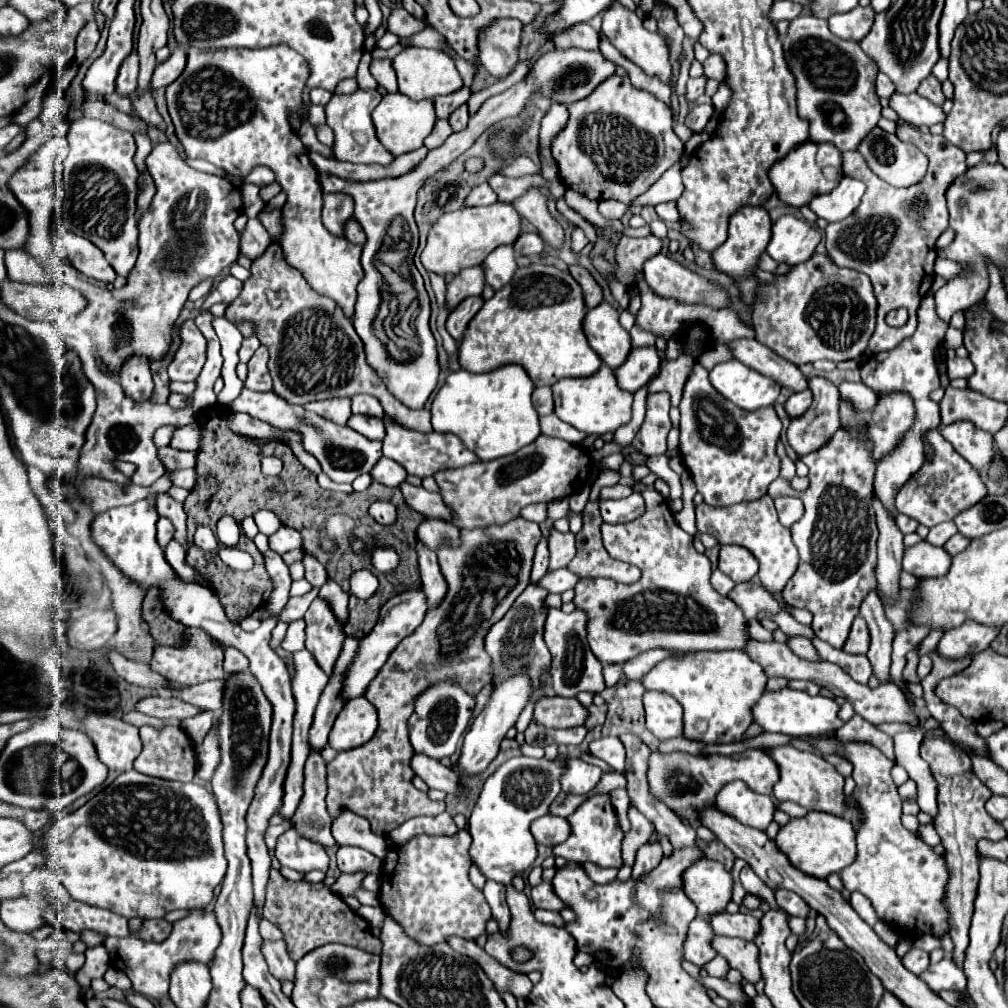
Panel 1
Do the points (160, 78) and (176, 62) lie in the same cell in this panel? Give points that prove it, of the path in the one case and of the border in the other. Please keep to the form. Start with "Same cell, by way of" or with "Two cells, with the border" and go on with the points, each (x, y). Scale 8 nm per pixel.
Same cell, by way of (167, 70)

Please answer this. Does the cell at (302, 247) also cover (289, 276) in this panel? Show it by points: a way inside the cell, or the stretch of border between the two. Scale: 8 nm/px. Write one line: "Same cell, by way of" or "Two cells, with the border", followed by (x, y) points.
Two cells, with the border (275, 239), (282, 248), (286, 261), (304, 274), (312, 289), (334, 299), (339, 308), (342, 308), (342, 311), (352, 318)

